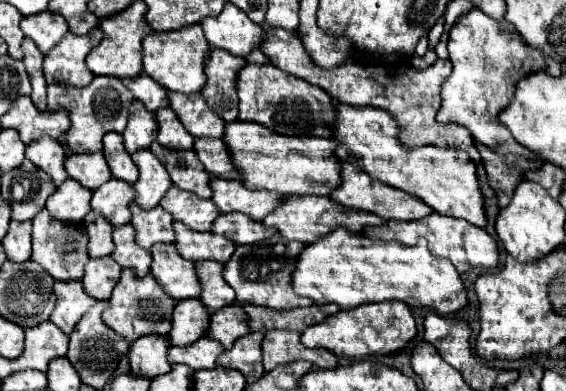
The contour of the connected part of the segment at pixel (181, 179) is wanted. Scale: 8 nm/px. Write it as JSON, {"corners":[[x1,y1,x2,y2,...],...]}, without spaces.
{"corners":[[158,142,150,144,150,150,166,166,174,186,190,190,200,198,210,198,212,190,208,186,210,176,204,172,204,166,198,162,192,150,166,150]]}

